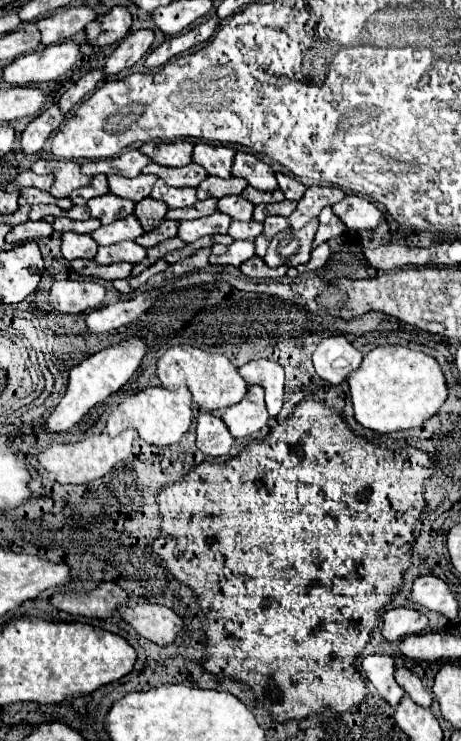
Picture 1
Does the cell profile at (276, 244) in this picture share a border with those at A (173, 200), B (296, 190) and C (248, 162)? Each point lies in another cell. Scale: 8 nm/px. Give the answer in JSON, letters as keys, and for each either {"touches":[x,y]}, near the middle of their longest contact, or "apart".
{"A":"apart","B":"apart","C":"apart"}

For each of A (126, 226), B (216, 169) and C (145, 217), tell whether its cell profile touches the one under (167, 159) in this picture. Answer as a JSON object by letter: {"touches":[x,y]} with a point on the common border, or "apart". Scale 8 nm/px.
{"A":"apart","B":{"touches":[191,152]},"C":"apart"}

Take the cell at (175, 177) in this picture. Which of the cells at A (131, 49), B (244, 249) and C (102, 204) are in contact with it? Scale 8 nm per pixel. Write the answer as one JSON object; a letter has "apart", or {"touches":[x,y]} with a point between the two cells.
{"A":"apart","B":"apart","C":"apart"}

